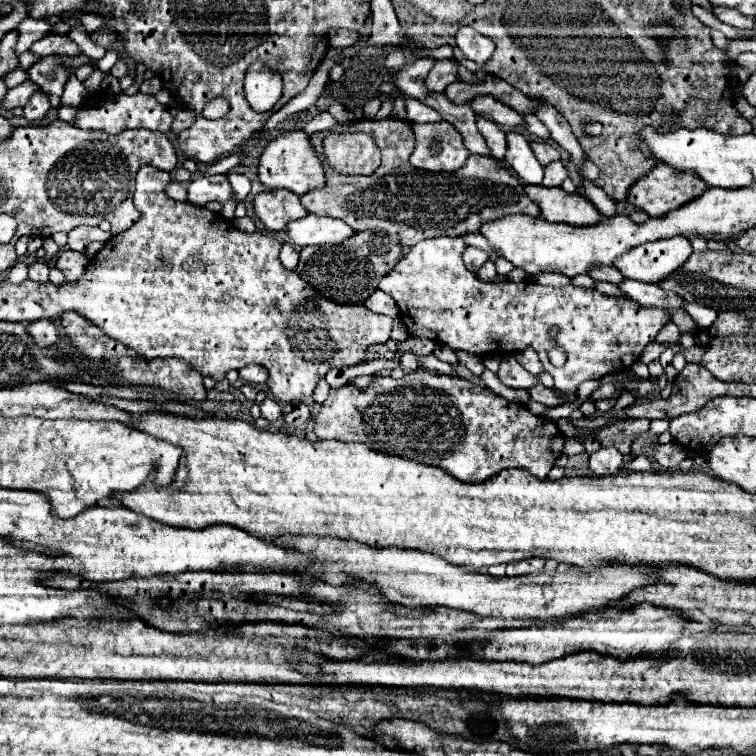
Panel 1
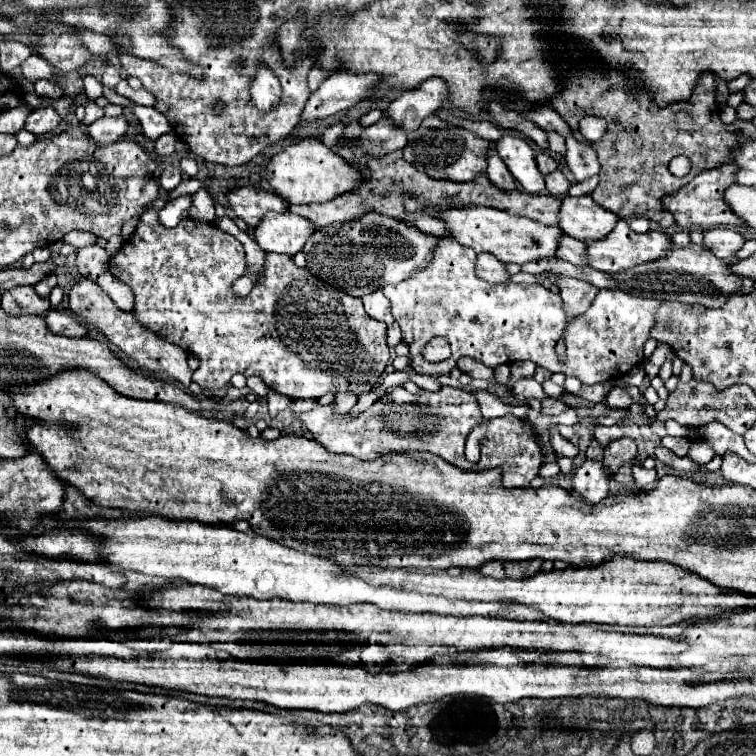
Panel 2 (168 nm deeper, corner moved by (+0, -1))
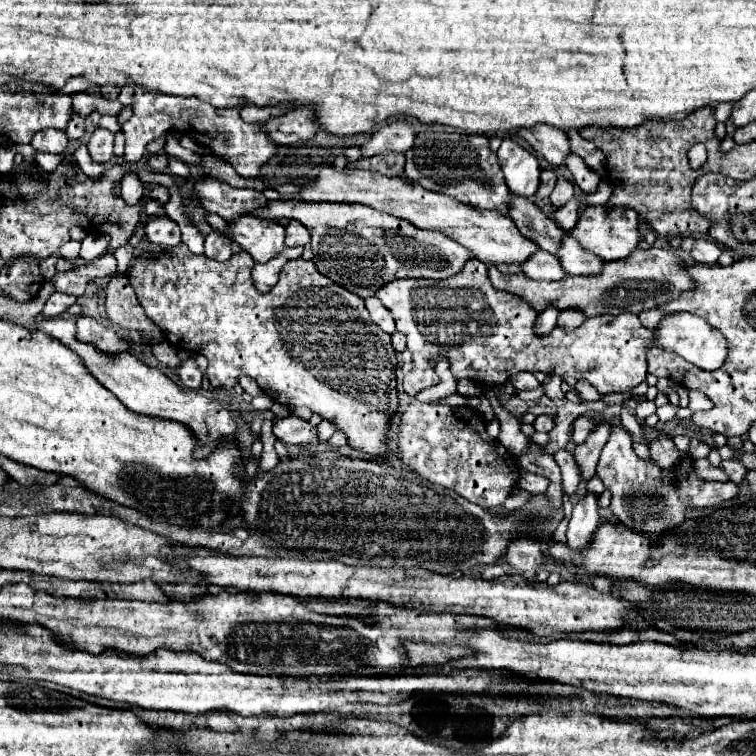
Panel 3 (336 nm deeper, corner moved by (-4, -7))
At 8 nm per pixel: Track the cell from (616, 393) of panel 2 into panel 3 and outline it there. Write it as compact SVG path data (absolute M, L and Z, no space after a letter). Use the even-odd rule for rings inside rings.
M648 399L638 401L638 405L636 405L636 417L646 419L646 417L652 415L652 413L656 413L656 403L654 403L654 401L648 401Z

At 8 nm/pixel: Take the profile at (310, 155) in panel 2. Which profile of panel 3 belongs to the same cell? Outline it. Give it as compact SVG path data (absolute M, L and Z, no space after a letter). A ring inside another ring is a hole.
M322 165L322 173L300 187L300 197L302 201L360 203L390 213L394 217L406 219L420 229L442 231L446 237L466 247L476 259L480 259L486 265L522 265L526 259L530 259L530 255L540 251L540 247L532 239L520 235L518 227L512 223L508 215L502 215L498 211L476 211L476 207L458 203L456 199L444 193L426 191L416 183L408 183L398 177L384 177L380 173L364 169L344 167L338 171L334 165Z

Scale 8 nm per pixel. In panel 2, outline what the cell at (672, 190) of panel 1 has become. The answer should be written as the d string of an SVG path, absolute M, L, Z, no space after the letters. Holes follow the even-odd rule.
M734 163L716 167L716 169L702 171L702 173L698 173L688 185L684 185L678 193L674 193L674 195L670 195L670 197L664 197L664 205L666 205L666 209L670 209L670 213L674 215L676 225L678 225L678 227L700 225L702 229L716 227L716 225L738 225L738 227L748 229L748 225L746 225L744 221L740 221L740 219L732 213L732 209L726 205L726 201L724 201L724 191L726 191L726 187L730 187L730 185L734 183L734 173L736 173L736 171L738 171L738 167L736 167Z

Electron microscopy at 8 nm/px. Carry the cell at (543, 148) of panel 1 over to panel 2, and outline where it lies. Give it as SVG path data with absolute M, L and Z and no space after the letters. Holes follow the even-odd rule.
M538 153L536 155L536 163L538 163L538 169L540 169L542 175L548 175L548 173L558 169L558 163L548 153Z

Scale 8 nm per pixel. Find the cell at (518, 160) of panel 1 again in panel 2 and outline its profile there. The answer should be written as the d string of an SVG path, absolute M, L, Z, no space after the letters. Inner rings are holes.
M502 135L496 141L496 153L526 193L536 195L544 191L544 177L536 167L532 147L524 139L514 135Z

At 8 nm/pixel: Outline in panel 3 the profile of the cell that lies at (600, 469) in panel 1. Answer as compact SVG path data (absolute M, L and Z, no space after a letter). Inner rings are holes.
M588 491L584 497L578 499L578 503L572 509L572 519L570 519L570 525L566 531L566 539L572 549L582 549L586 543L590 543L590 539L600 523L598 511L600 511L600 507L598 507L596 493Z

